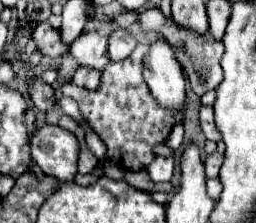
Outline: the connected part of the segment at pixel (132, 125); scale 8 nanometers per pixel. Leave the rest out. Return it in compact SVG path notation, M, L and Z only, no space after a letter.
M139 43L129 57L117 63L109 63L103 69L101 85L97 91L87 91L75 87L73 83L63 85L61 89L63 95L69 95L79 103L83 117L107 145L109 159L117 163L121 169L131 169L131 171L147 167L155 159L153 145L163 143L169 137L171 129L183 121L183 113L159 105L151 95L147 83L143 81L143 57L147 49L149 45Z

